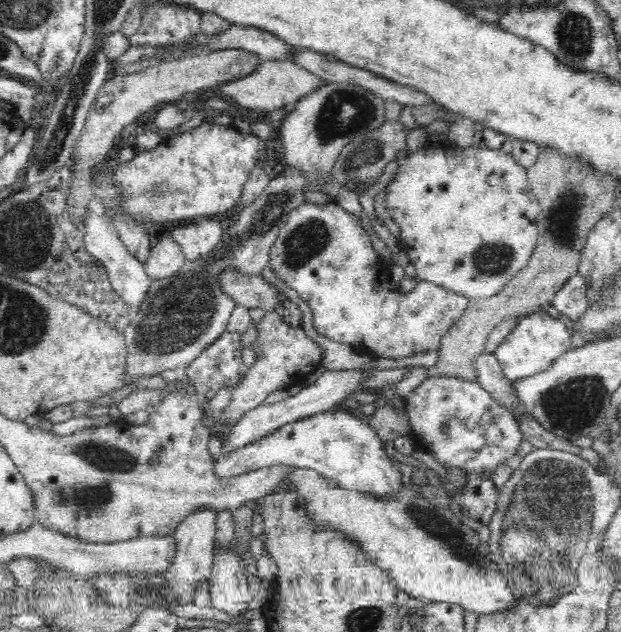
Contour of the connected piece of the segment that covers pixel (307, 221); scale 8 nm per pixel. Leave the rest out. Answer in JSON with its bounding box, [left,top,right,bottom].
[268,200,470,359]

